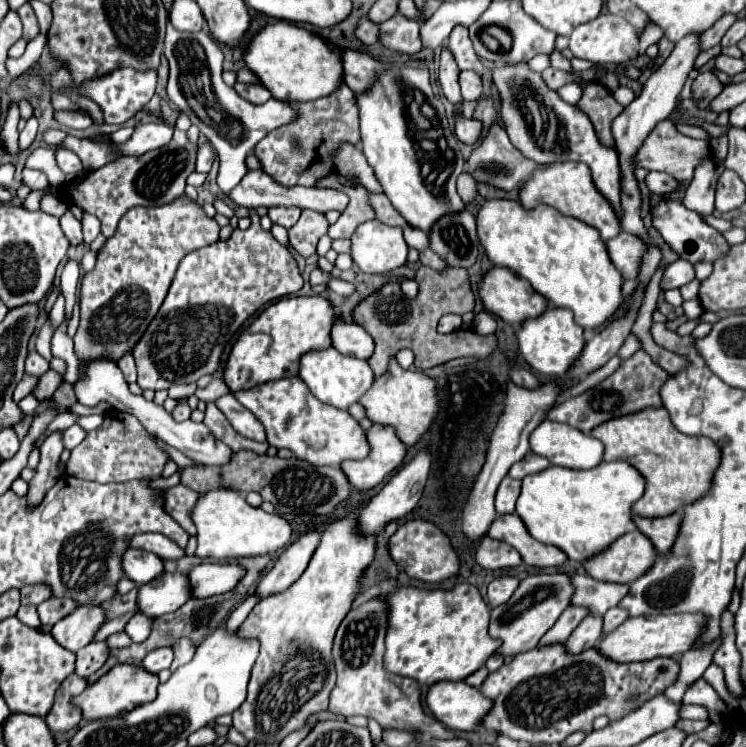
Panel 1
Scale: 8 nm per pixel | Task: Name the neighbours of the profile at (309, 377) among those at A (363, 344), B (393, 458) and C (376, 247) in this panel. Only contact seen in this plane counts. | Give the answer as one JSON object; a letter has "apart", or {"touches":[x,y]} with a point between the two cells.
{"A":{"touches":[348,355]},"B":"apart","C":"apart"}

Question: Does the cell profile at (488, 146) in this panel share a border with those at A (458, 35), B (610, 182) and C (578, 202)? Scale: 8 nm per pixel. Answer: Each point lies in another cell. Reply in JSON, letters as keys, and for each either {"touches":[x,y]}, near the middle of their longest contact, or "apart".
{"A":"apart","B":{"touches":[517,148]},"C":{"touches":[530,176]}}

